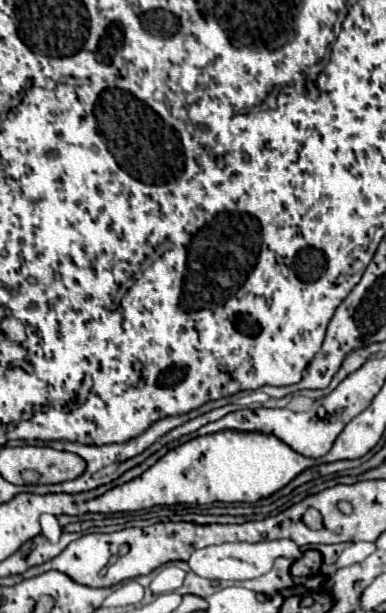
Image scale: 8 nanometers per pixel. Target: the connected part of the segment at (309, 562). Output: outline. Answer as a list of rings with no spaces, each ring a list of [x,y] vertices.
[[[306,551],[298,561],[294,561],[292,565],[292,575],[314,575],[320,571],[320,565],[322,565],[322,553],[320,551]]]

